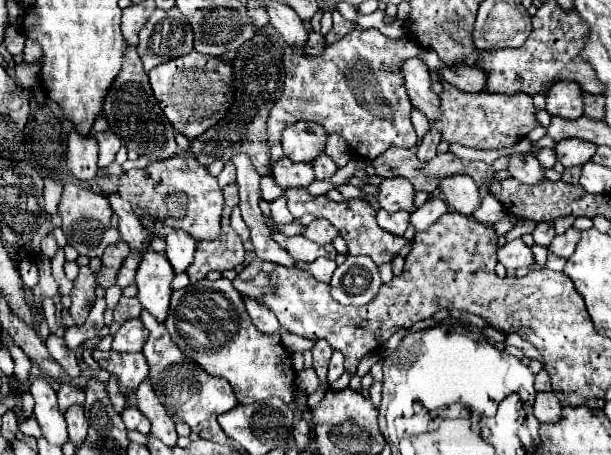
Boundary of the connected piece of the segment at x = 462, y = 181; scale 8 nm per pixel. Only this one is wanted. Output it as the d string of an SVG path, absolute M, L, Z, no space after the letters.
M451 175L441 179L441 193L449 207L461 215L473 215L481 207L479 185L469 175Z

